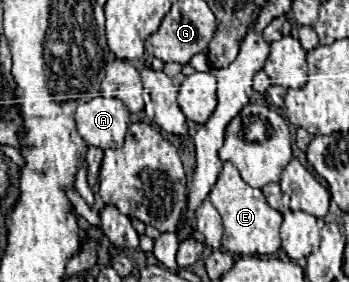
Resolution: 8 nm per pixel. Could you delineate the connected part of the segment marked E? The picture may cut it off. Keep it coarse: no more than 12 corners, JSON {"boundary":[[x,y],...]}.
{"boundary":[[232,162],[208,200],[232,254],[274,254],[282,216]]}

